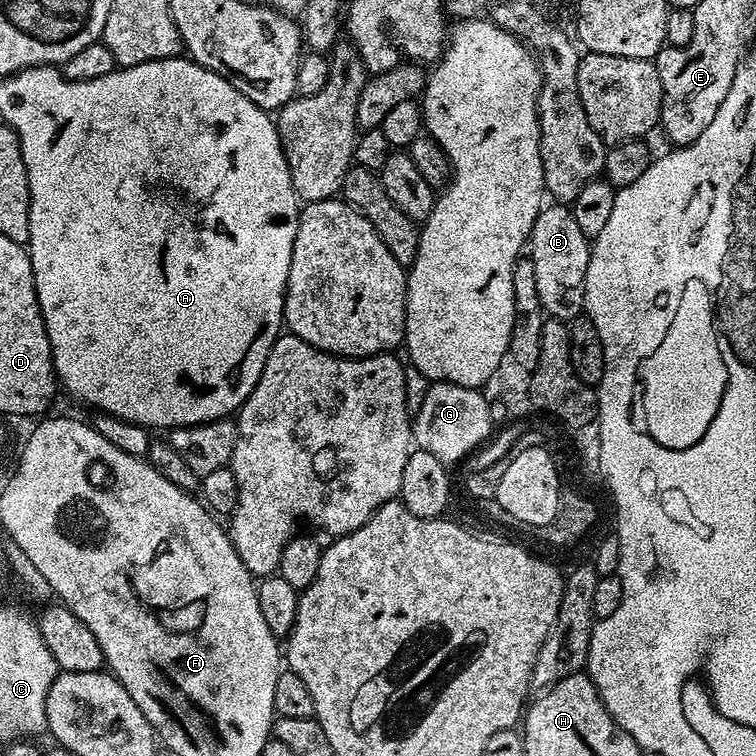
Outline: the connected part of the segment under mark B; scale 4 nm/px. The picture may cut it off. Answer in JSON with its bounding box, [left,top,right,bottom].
[530,205,591,322]

